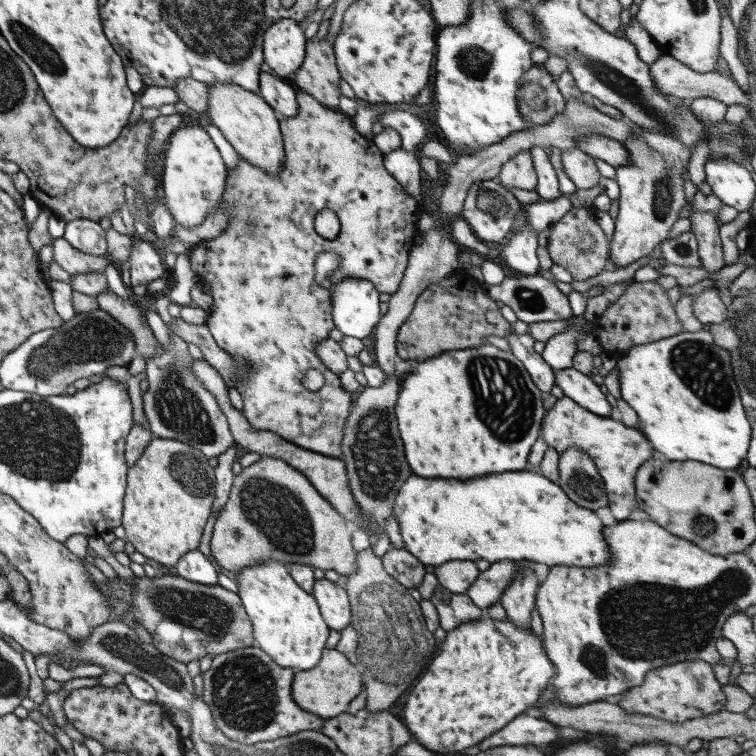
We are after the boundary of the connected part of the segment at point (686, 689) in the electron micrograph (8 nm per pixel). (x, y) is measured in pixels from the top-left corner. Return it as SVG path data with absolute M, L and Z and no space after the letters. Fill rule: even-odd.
M683 660L677 664L667 664L649 670L643 678L643 684L629 688L625 696L617 702L617 706L623 708L627 716L643 714L667 722L685 722L705 714L713 714L721 710L725 702L727 696L721 692L721 684L713 674L711 664L703 660Z

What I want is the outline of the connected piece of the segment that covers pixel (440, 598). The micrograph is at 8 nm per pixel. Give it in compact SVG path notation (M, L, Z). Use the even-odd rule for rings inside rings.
M439 586L431 596L433 606L439 614L439 628L449 634L451 630L457 630L457 626L467 622L477 622L485 618L485 610L473 604L469 596L453 594L447 588Z

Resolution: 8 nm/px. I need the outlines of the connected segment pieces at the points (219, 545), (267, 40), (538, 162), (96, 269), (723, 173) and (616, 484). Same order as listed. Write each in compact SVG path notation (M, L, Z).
M259 454L257 462L243 468L235 478L229 490L225 506L219 510L211 538L209 538L209 556L215 562L215 568L241 574L245 568L257 568L265 562L279 562L283 566L305 564L319 570L335 570L341 580L357 572L357 552L351 546L351 534L345 526L345 520L313 490L311 482L293 466L281 458Z
M293 20L271 22L263 34L263 60L279 76L291 78L305 58L305 24Z
M541 146L531 148L531 160L533 160L533 168L537 172L537 188L535 188L535 192L537 192L539 200L541 202L555 202L561 196L567 196L567 194L559 192L555 170L551 168L549 158L543 154Z
M65 238L53 240L53 262L59 264L69 276L103 274L109 268L109 264L115 264L109 256L83 254L81 250L73 248Z
M719 158L705 164L705 182L721 204L739 212L749 212L755 200L755 182L751 174L737 162Z
M563 396L559 398L549 412L545 412L543 424L541 424L541 436L547 442L547 446L555 448L557 452L563 452L567 446L577 444L581 446L597 466L599 476L605 482L607 490L607 508L617 522L629 520L629 516L639 510L635 500L635 474L639 466L653 456L651 442L639 432L639 428L625 426L623 422L615 422L609 418L601 418L597 414L591 414L589 410L581 408L575 400Z

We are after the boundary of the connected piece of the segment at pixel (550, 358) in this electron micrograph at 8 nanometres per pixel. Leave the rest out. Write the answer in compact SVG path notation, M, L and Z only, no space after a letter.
M563 332L545 342L543 360L553 370L569 370L573 368L573 356L577 354L575 342L579 340L579 332Z

